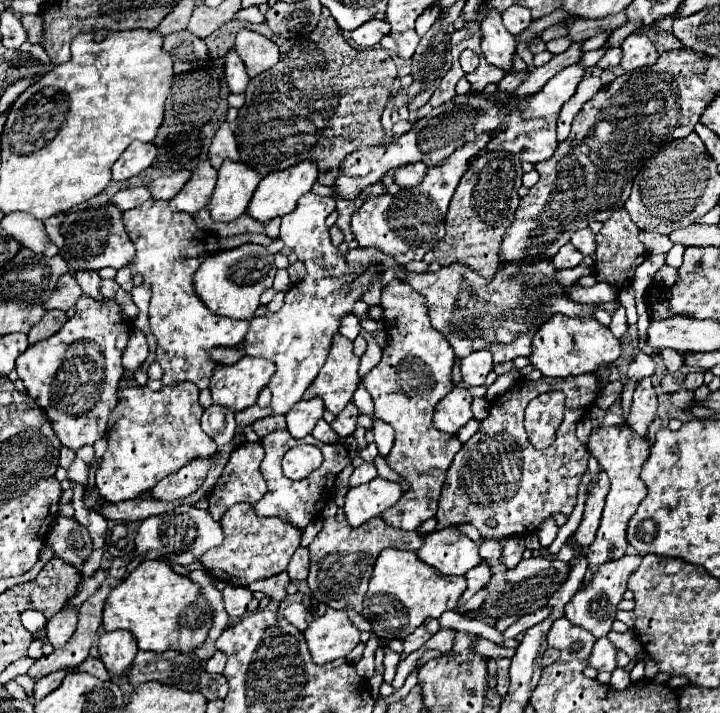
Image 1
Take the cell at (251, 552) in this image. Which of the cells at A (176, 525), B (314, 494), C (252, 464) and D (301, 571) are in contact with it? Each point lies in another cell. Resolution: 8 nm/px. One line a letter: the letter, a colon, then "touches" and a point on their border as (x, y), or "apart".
A: touches (218, 544)
B: touches (277, 517)
C: touches (235, 505)
D: touches (291, 558)

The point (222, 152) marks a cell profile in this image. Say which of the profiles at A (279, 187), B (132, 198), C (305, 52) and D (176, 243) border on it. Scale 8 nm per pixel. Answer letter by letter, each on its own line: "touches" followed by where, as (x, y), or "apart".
A: apart
B: apart
C: touches (236, 143)
D: apart

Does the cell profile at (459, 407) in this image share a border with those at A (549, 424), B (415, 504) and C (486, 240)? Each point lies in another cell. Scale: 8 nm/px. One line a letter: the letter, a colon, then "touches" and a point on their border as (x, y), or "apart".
A: apart
B: touches (435, 409)
C: apart

